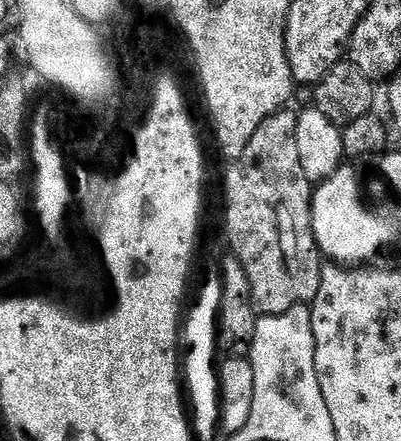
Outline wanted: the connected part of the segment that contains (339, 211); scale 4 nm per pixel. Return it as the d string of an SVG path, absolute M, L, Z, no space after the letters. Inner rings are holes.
M339 166L324 182L313 188L312 225L318 249L327 260L338 265L366 265L377 260L380 253L372 241L372 228L366 215L358 208L360 179L352 168Z

